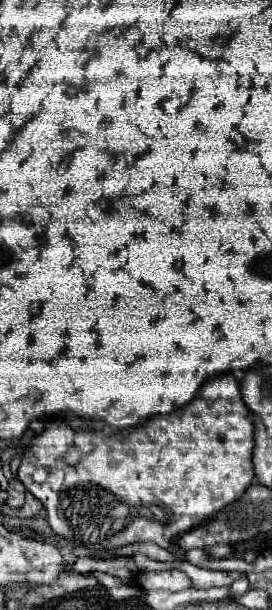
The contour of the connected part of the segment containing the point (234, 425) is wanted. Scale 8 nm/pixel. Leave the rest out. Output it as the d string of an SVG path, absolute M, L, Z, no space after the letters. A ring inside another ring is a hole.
M221 374L205 380L197 396L187 406L171 414L151 416L139 426L129 428L125 436L75 430L61 420L49 422L45 430L31 440L31 446L19 466L19 478L23 486L45 504L49 524L57 536L89 550L115 550L135 542L155 542L169 548L169 542L175 536L199 526L217 510L243 496L255 478L251 454L253 414L241 400L239 382L231 374ZM37 470L61 472L61 490L41 490L43 482L33 482L33 474Z

